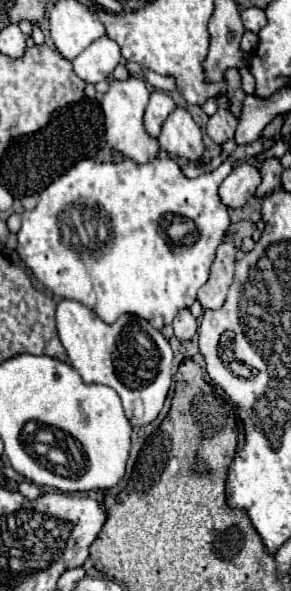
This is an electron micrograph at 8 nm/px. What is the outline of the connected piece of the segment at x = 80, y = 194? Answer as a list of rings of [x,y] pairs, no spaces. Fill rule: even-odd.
[[[259,138],[257,142],[239,145],[217,170],[205,172],[193,180],[185,178],[177,162],[169,156],[155,158],[141,166],[131,160],[121,160],[117,164],[81,160],[41,192],[41,198],[33,210],[25,210],[21,214],[23,222],[17,232],[17,254],[31,270],[31,276],[35,276],[55,296],[85,304],[97,312],[103,322],[111,324],[121,314],[137,314],[155,328],[163,328],[173,322],[181,308],[189,308],[195,302],[197,290],[209,278],[215,250],[229,230],[229,210],[219,200],[219,184],[233,170],[234,161],[249,160],[273,144],[275,142],[271,140],[263,142],[263,138]],[[165,214],[181,214],[193,220],[199,234],[197,242],[191,246],[171,246],[161,228],[161,218]]]

